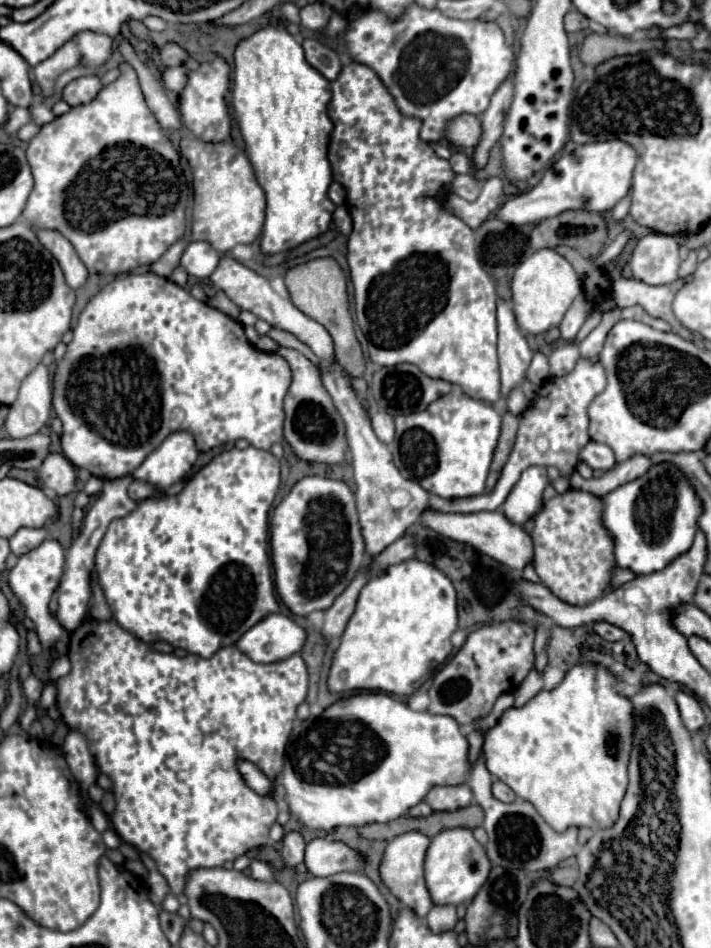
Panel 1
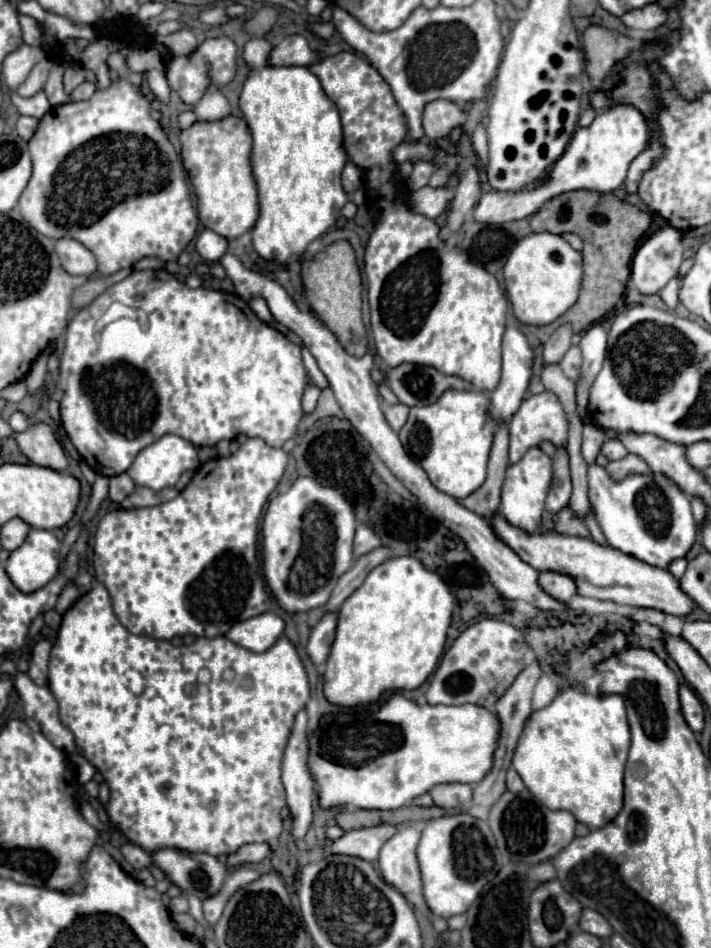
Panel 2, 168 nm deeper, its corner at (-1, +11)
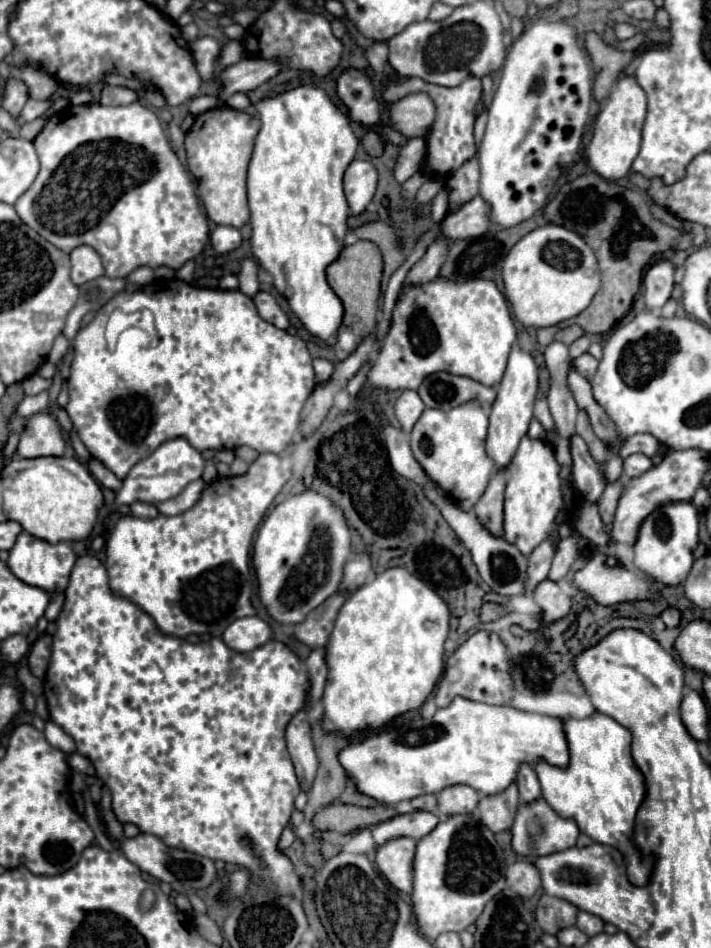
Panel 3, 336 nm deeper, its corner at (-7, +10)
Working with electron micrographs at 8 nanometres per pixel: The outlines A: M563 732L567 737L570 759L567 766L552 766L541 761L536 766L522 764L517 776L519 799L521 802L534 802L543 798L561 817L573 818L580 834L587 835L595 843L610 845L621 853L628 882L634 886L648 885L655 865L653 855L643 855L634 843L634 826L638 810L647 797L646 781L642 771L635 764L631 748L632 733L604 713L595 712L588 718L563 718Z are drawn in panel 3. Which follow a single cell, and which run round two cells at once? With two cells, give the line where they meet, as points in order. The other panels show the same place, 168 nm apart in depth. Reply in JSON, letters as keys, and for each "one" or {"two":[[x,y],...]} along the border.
{"A":{"two":[[533,766],[539,780],[542,797]]}}

